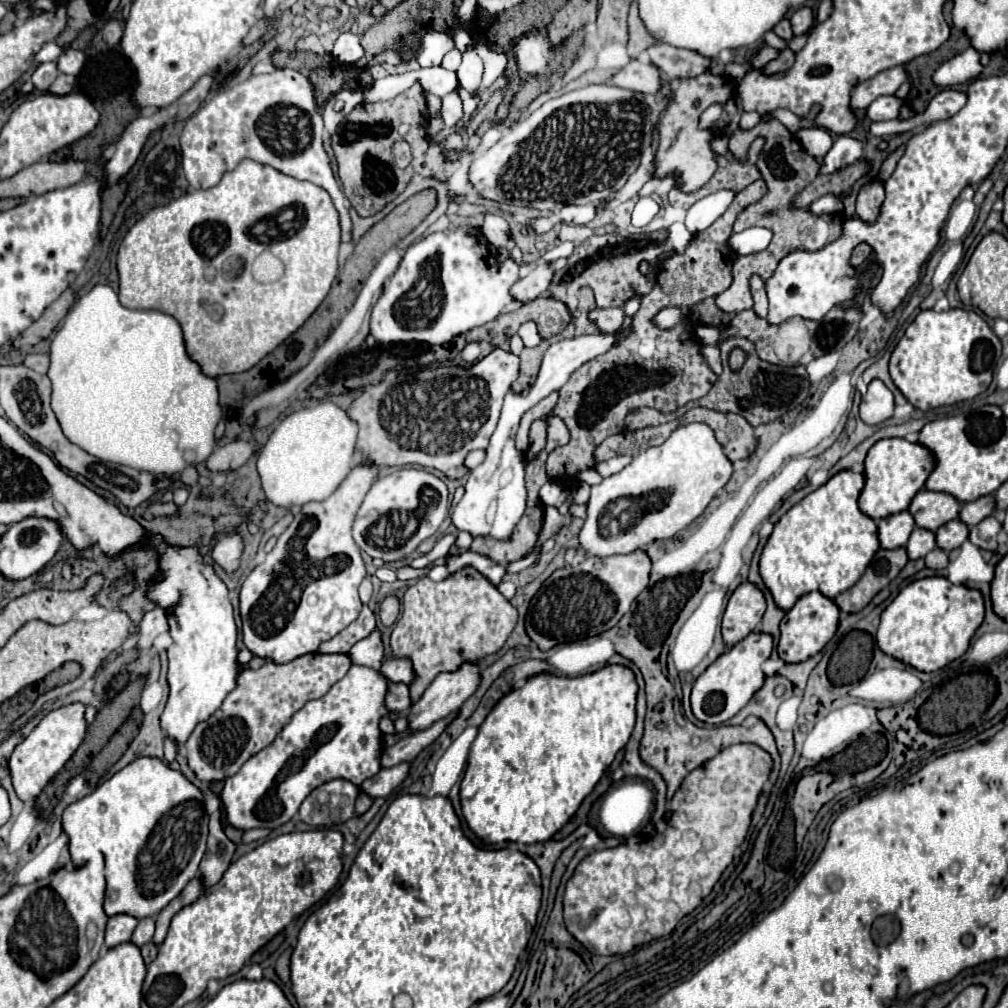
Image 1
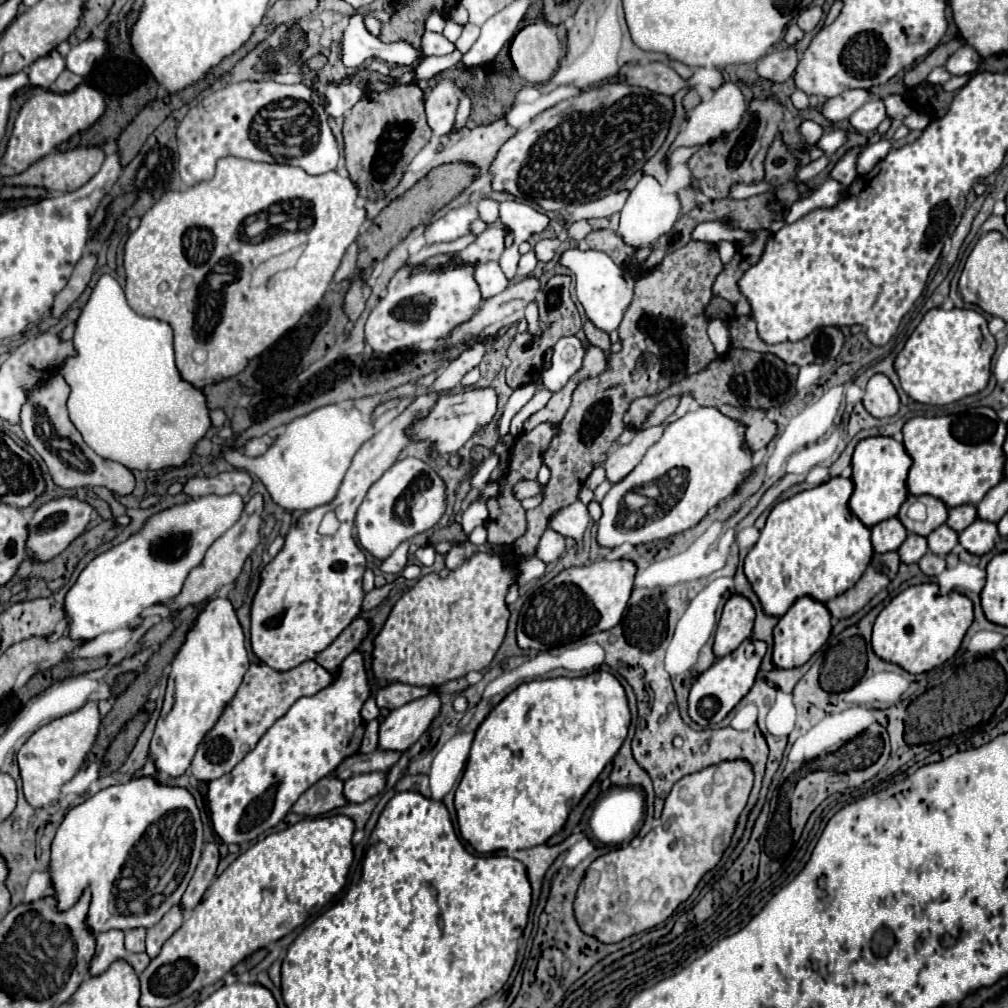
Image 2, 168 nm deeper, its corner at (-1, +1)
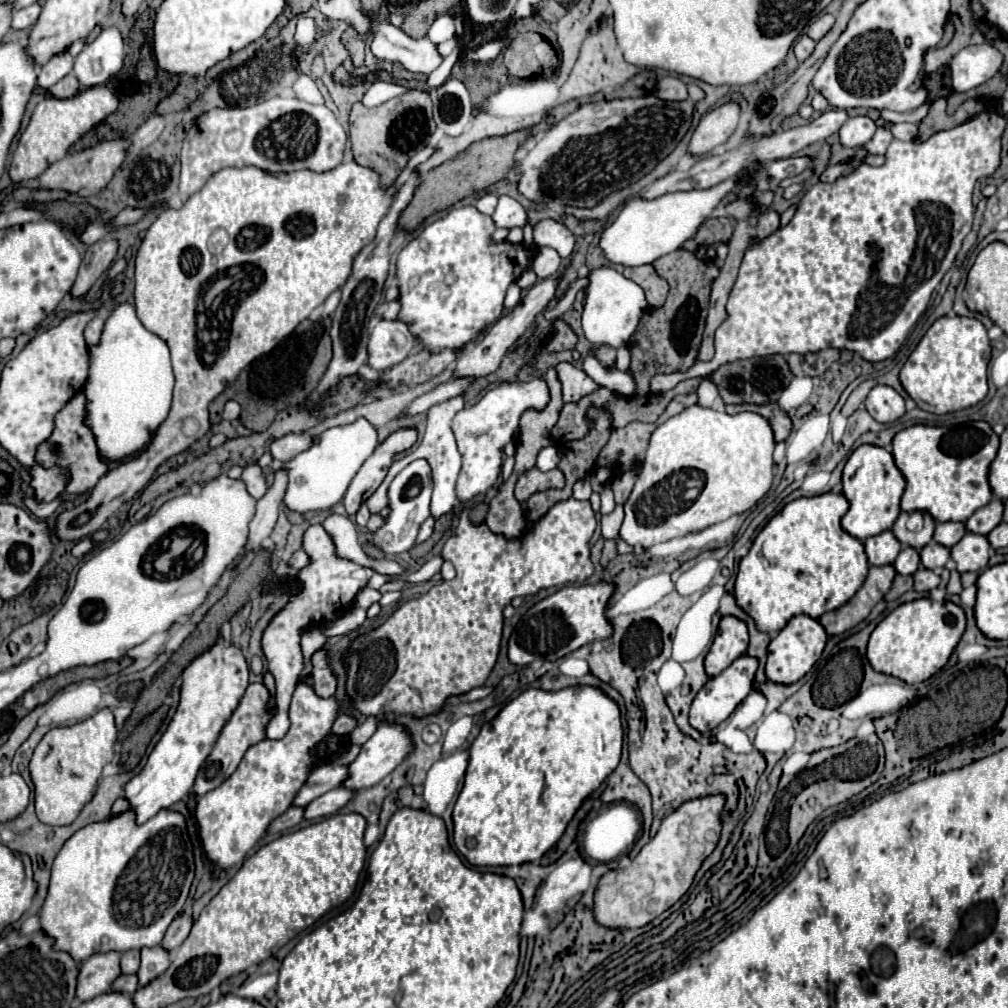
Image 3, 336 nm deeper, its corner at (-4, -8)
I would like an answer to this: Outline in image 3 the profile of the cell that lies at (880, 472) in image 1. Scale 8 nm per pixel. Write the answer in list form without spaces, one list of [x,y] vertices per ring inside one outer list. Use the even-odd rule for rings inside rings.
[[[860,445],[848,457],[842,471],[842,495],[850,503],[850,509],[842,517],[842,529],[858,541],[866,541],[872,535],[888,531],[900,515],[900,497],[904,493],[904,487],[906,481],[894,465],[890,451],[876,445]]]

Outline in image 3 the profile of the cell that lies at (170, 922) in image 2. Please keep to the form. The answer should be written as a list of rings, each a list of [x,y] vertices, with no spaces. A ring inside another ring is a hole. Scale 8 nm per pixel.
[[[162,947],[142,949],[140,955],[142,955],[142,961],[140,961],[140,969],[138,969],[136,977],[138,977],[138,985],[144,987],[150,981],[158,979],[168,969],[170,961],[168,961],[168,951]]]

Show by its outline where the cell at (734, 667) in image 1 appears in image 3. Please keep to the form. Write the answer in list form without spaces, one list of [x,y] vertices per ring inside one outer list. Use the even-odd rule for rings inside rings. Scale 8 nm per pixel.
[[[742,655],[728,669],[724,669],[720,675],[708,679],[708,683],[698,691],[696,699],[692,701],[690,725],[694,729],[698,729],[700,733],[706,733],[706,731],[712,731],[718,723],[722,723],[736,709],[736,705],[750,693],[756,669],[758,669],[758,661],[750,655]]]

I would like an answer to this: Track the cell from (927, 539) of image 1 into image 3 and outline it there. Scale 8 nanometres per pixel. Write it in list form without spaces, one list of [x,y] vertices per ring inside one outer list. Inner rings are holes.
[[[904,545],[902,551],[898,553],[896,561],[894,561],[894,569],[900,575],[912,575],[918,567],[920,567],[920,555],[918,555],[918,551],[910,549],[908,545]]]

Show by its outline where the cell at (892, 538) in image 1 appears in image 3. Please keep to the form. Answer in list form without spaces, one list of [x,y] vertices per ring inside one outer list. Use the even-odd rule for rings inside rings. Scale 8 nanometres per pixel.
[[[884,531],[880,535],[868,537],[864,541],[864,547],[870,565],[892,565],[894,557],[898,557],[900,553],[900,543],[892,535],[892,531]]]

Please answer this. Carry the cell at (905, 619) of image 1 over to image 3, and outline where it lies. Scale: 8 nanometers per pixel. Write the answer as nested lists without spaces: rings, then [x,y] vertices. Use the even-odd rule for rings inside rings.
[[[922,597],[910,603],[902,603],[872,631],[866,657],[872,669],[878,673],[898,677],[904,683],[926,681],[946,665],[964,633],[964,627],[964,611],[952,601],[932,601]]]

